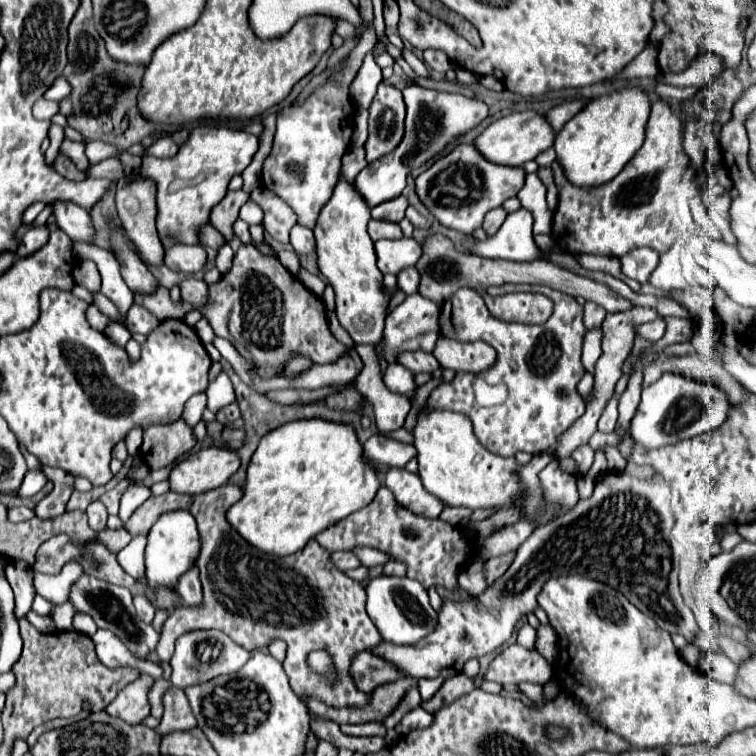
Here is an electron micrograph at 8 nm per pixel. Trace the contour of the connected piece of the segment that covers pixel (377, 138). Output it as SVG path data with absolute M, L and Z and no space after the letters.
M380 83L378 93L370 105L368 121L368 141L366 141L366 159L374 161L390 153L404 135L404 101L402 91Z

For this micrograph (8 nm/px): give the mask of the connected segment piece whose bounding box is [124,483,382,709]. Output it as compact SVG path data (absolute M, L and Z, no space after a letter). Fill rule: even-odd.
M230 483L200 495L180 495L168 491L146 499L124 525L130 535L148 535L160 513L186 509L194 515L202 537L198 569L204 599L196 607L176 607L176 611L166 619L158 643L160 659L170 659L166 651L174 651L176 639L194 629L220 629L250 653L262 647L266 649L274 639L284 639L288 643L284 671L290 677L290 687L298 697L314 697L338 709L368 705L372 695L356 687L348 669L360 651L370 651L382 643L380 633L366 615L366 591L362 583L350 579L342 571L336 571L328 563L330 553L326 553L316 539L288 557L268 555L252 547L236 531L232 531L224 517L228 507L232 507L240 495L242 489ZM312 651L326 651L330 655L332 671L336 675L334 679L324 673L316 673L308 665L308 655Z

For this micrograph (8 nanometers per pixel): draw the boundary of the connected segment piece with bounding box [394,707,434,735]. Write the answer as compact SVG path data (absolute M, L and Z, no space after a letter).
M416 707L414 711L410 711L408 715L402 717L402 721L394 727L400 735L406 735L414 729L422 729L422 727L430 727L434 723L434 713L422 709L422 707Z

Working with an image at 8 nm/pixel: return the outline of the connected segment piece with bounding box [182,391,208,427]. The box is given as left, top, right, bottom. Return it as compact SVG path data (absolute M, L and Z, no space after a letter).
M202 391L202 393L194 395L194 397L186 403L182 417L186 419L188 425L194 427L194 425L202 419L202 413L204 413L204 409L206 409L206 401L208 401L208 399L206 399L206 391Z

